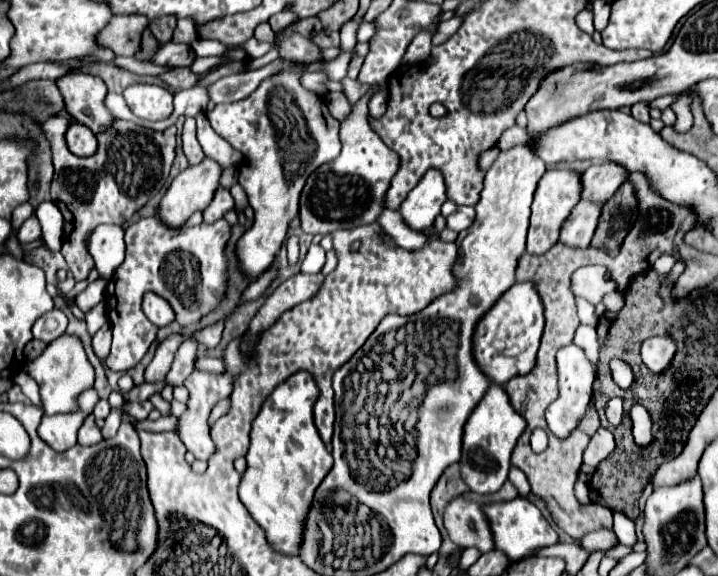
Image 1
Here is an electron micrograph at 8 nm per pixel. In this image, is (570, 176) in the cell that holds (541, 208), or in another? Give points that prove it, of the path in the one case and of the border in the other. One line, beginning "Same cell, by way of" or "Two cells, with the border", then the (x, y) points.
Same cell, by way of (556, 191)

